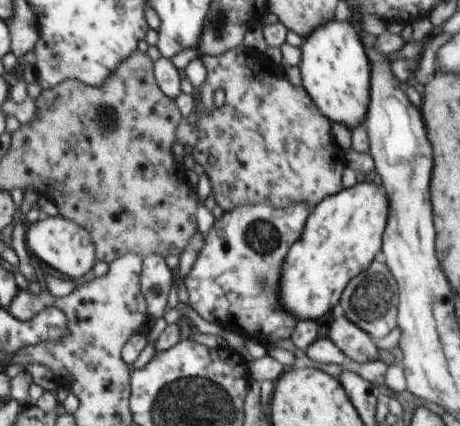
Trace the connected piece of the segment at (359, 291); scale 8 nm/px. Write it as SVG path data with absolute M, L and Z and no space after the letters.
M376 259L366 271L362 271L358 277L353 277L348 282L338 311L359 328L367 331L375 341L380 340L397 326L398 289L396 278L391 274L390 268L384 265L384 261Z

